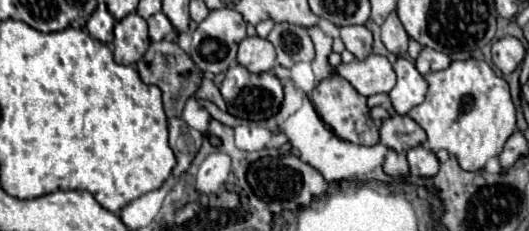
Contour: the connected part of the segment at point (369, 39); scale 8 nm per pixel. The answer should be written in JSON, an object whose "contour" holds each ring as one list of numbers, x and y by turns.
{"contour":[[341,27,341,39,359,61,367,59,373,53,373,35,367,27]]}

